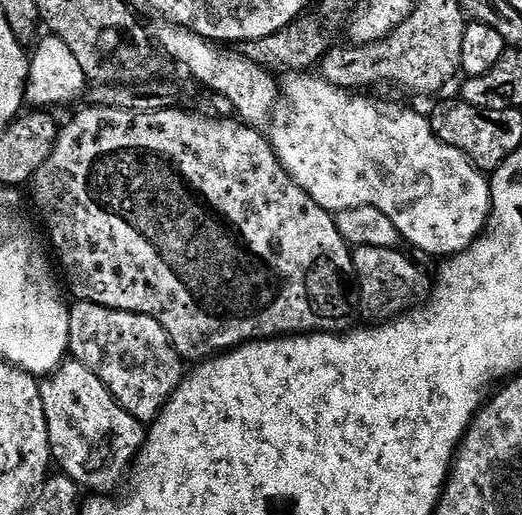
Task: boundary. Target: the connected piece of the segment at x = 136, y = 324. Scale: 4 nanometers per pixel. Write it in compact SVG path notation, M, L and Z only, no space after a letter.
M75 300L70 305L70 347L69 356L84 363L108 387L108 391L137 421L152 423L168 403L168 399L178 390L184 376L184 359L174 350L169 335L155 317L143 313L129 313L123 309L100 307L96 303Z

